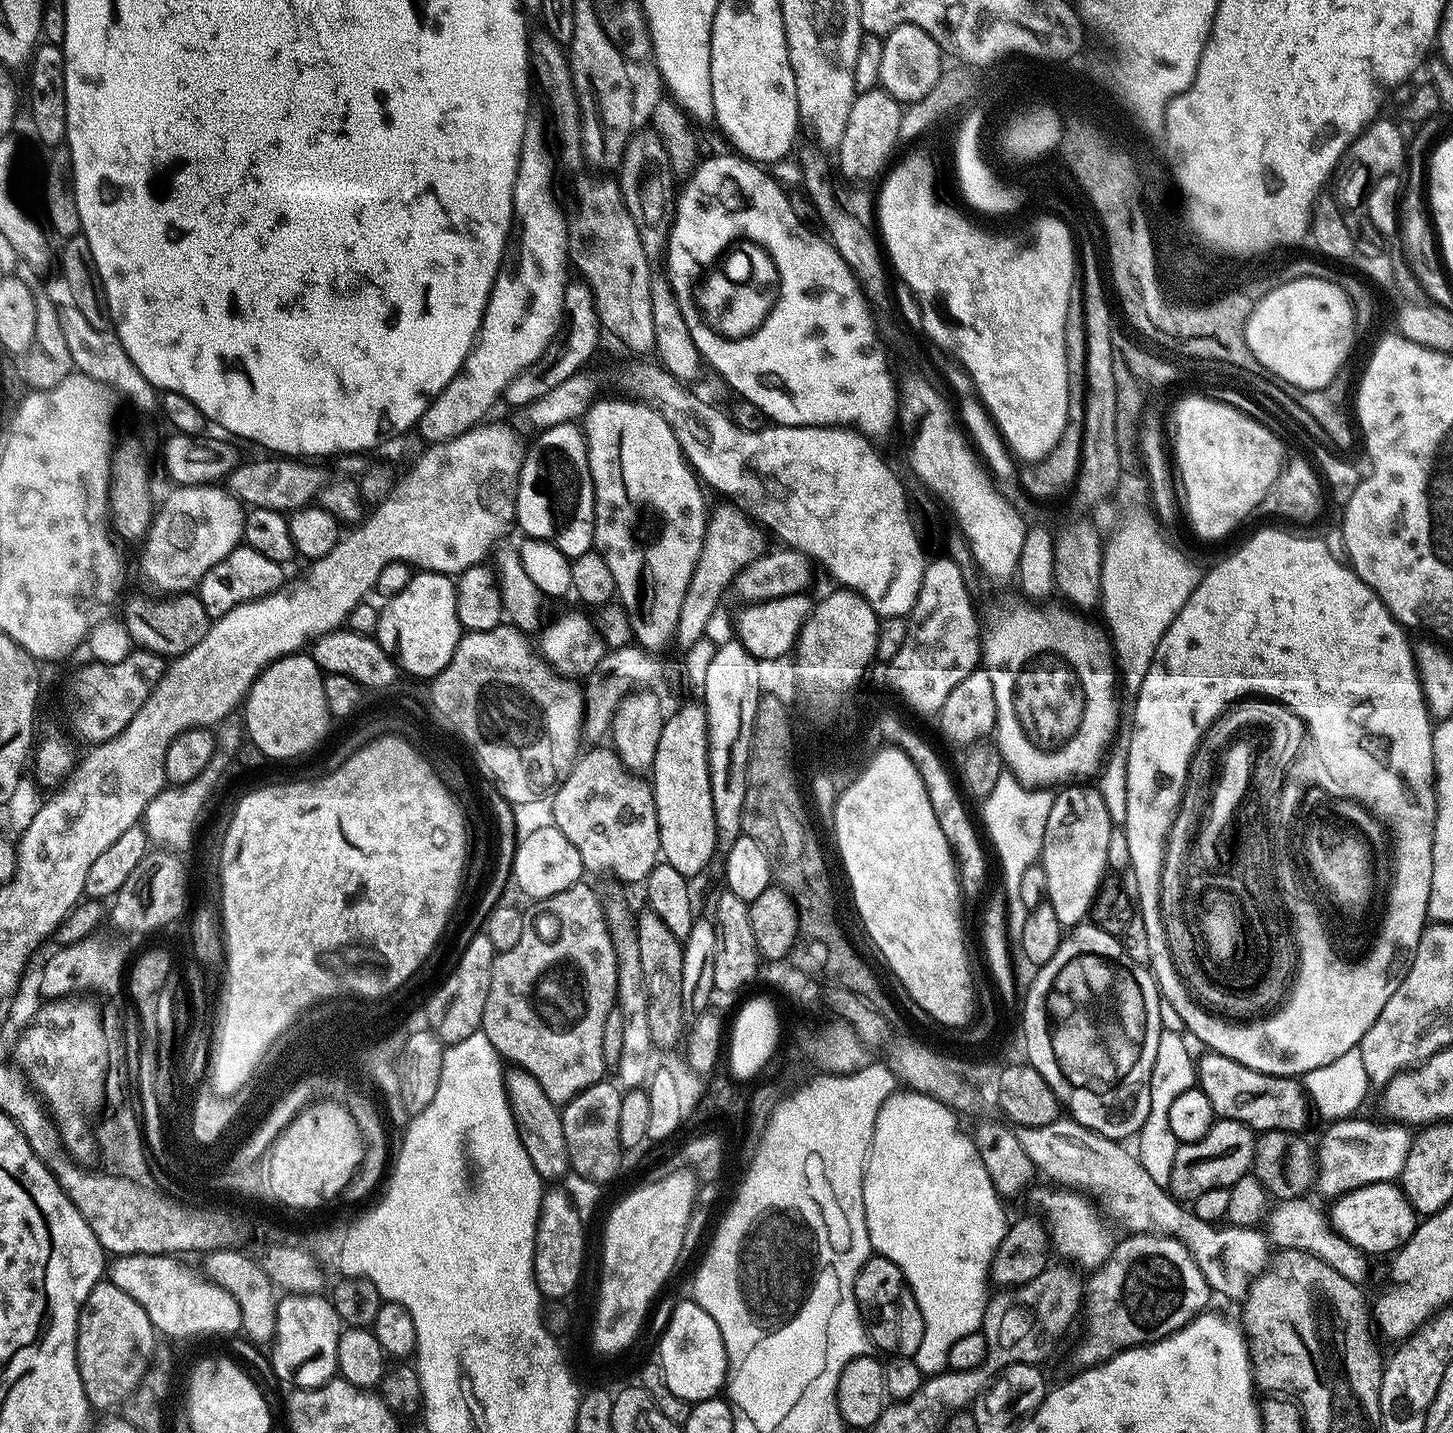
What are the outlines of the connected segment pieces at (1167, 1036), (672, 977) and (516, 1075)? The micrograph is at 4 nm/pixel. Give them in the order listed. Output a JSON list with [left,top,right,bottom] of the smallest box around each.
[[1134,1028,1198,1187],[636,907,684,1048],[503,1067,570,1182]]

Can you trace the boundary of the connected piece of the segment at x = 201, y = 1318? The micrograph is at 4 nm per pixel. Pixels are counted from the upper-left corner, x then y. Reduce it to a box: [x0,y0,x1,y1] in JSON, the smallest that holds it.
[110,1253,242,1337]

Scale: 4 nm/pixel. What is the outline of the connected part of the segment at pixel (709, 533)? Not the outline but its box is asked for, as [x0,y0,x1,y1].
[674,502,766,650]

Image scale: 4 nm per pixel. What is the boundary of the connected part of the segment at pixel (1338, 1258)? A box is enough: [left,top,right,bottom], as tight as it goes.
[1266,1198,1369,1285]

